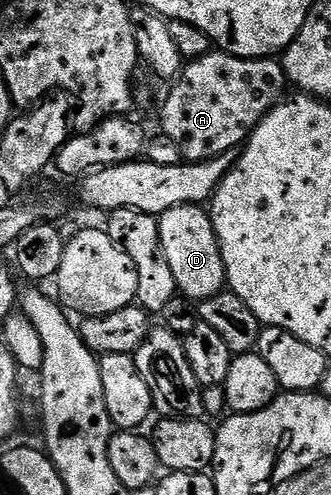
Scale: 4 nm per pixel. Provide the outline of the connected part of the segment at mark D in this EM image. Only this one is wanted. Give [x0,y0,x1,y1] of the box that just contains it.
[160,204,227,302]

